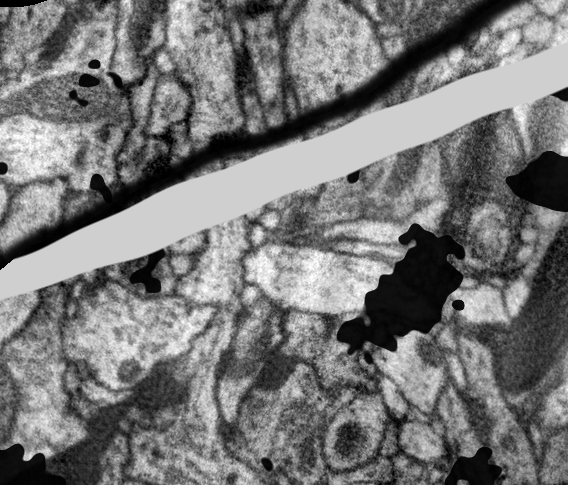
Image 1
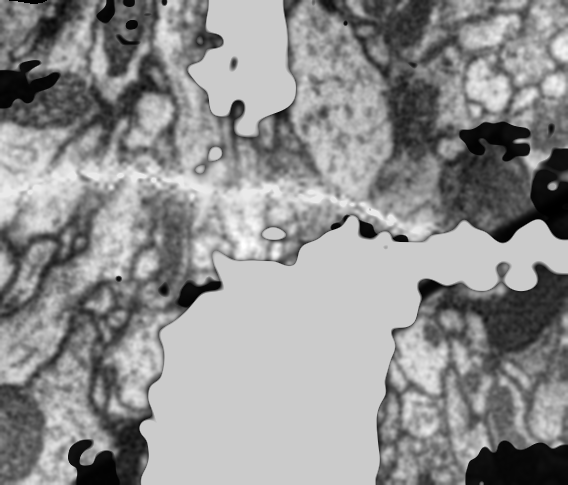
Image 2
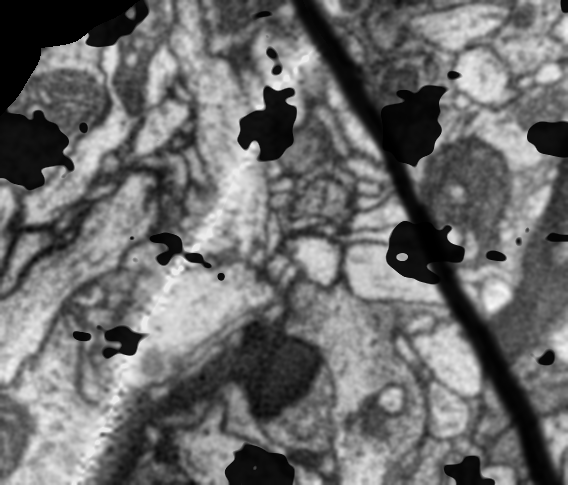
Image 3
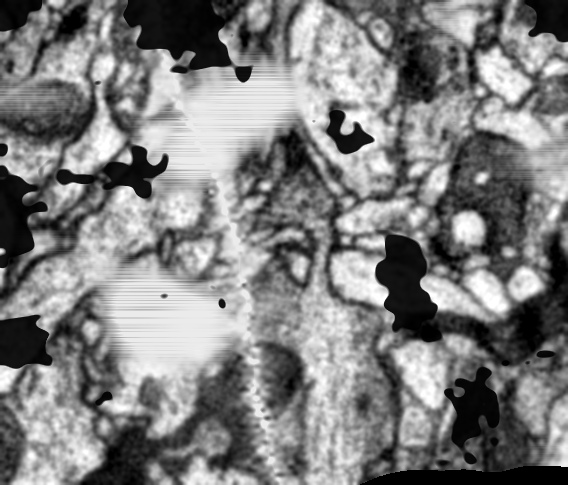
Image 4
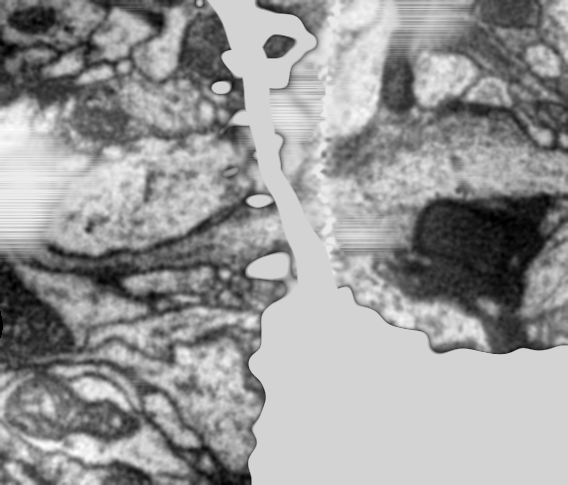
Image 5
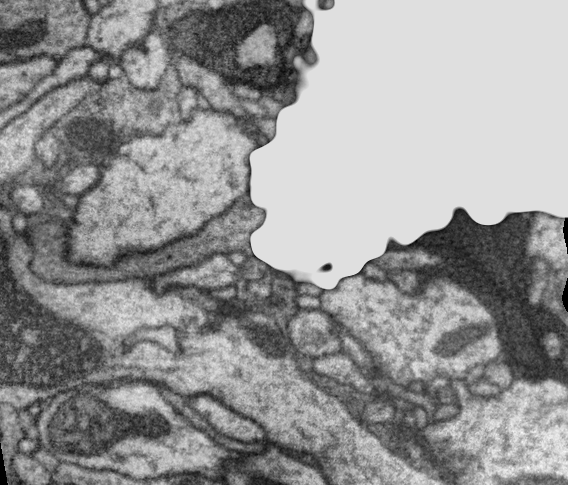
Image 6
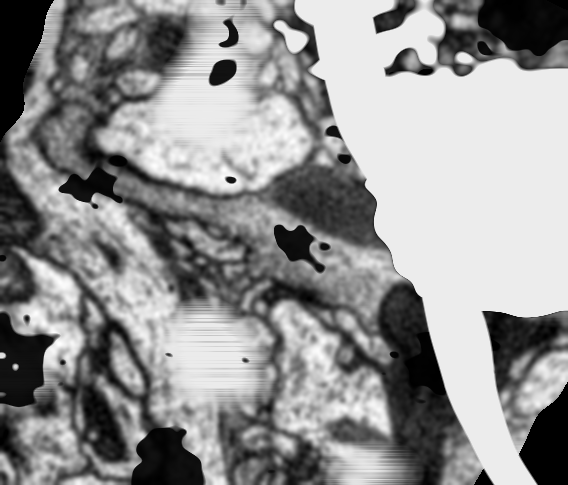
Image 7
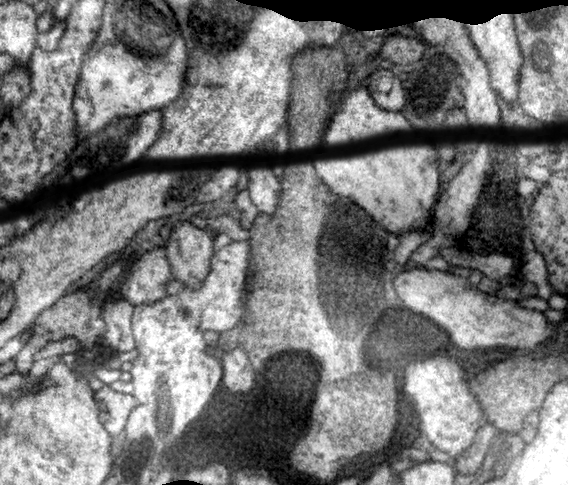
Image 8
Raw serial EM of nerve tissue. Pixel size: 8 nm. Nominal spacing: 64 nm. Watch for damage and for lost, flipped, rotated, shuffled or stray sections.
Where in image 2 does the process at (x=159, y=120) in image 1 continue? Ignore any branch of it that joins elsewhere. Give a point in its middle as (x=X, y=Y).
(x=155, y=111)

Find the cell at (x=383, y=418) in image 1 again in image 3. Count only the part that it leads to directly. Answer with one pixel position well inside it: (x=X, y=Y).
(x=390, y=401)

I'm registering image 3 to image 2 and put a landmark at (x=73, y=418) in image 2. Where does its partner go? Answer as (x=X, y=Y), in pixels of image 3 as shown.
(x=60, y=414)

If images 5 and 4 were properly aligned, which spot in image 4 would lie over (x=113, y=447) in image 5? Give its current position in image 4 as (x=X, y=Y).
(x=102, y=99)

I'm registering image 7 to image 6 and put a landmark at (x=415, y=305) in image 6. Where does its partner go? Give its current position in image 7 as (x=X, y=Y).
(x=338, y=377)

